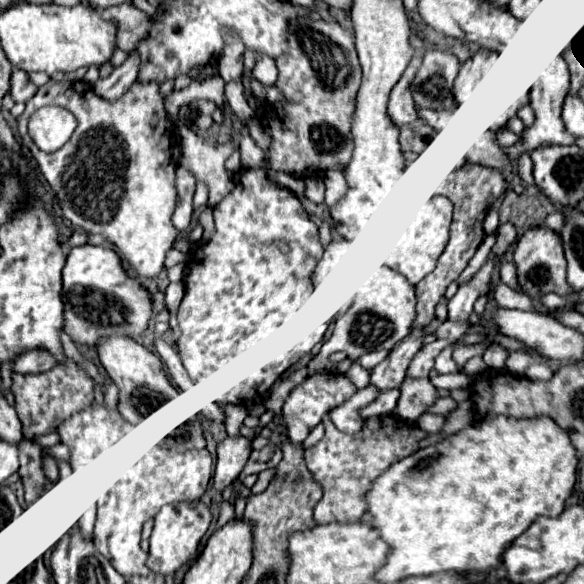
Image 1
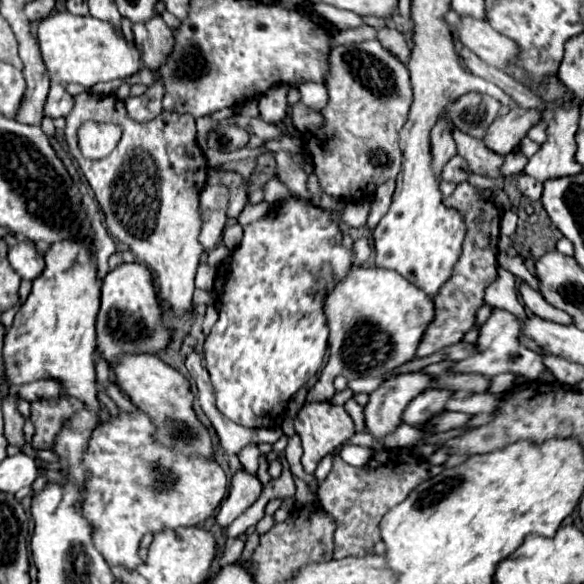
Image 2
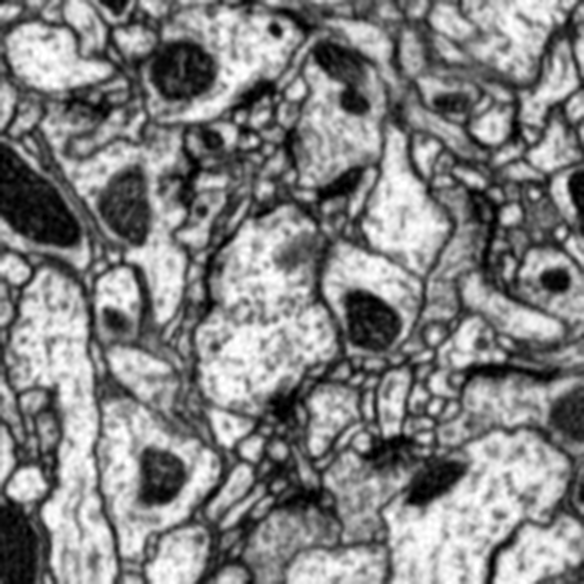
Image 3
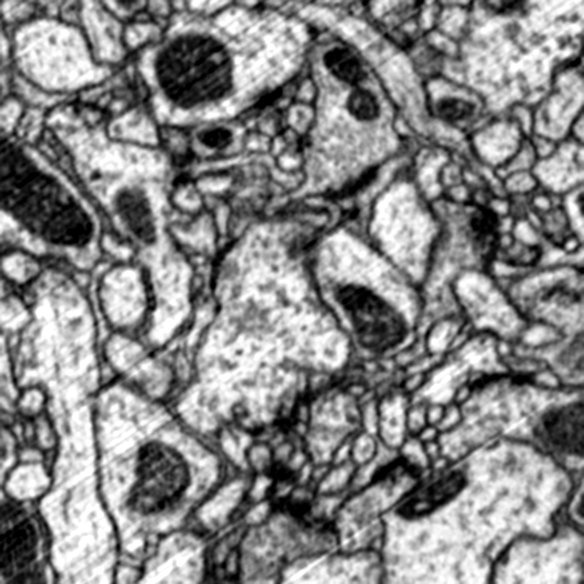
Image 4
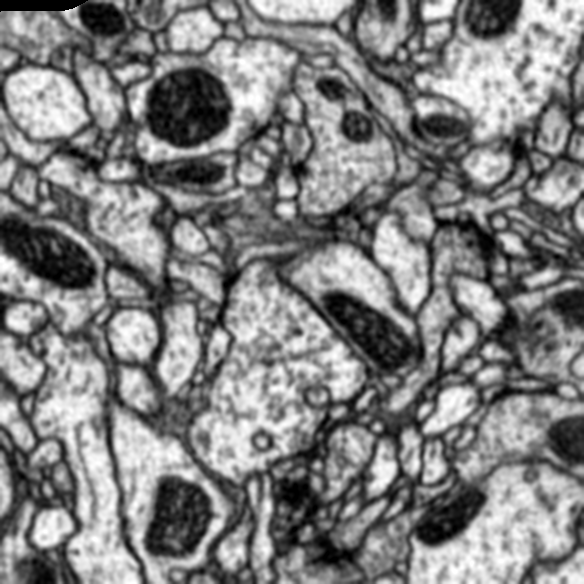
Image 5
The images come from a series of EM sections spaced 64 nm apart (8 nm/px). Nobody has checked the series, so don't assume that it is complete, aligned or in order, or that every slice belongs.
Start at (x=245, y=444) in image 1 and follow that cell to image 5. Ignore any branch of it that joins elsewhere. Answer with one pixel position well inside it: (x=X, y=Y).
(x=232, y=553)

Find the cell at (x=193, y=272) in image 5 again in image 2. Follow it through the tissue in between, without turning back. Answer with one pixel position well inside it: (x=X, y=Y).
(x=214, y=199)

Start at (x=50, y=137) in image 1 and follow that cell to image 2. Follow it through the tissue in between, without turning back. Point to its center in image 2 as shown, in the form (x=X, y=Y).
(x=97, y=141)

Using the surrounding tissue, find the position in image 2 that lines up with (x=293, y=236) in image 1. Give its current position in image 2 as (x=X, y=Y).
(x=326, y=263)

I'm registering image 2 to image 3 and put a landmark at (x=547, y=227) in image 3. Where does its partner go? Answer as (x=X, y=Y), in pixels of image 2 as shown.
(x=548, y=242)

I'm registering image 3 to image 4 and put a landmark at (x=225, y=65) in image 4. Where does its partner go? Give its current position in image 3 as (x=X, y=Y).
(x=212, y=64)

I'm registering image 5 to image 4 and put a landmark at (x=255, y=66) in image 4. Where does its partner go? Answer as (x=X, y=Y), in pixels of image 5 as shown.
(x=248, y=98)

